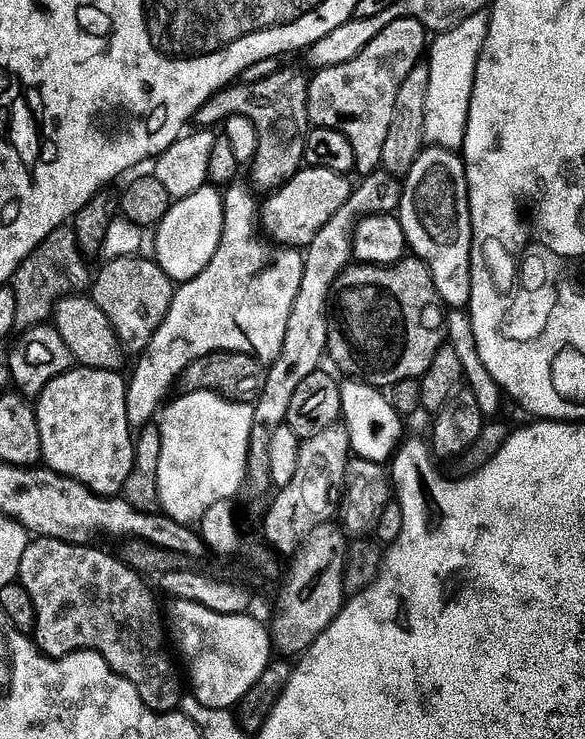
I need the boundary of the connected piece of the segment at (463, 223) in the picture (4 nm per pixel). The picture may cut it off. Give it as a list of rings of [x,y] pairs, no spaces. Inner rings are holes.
[[[425,147],[402,183],[404,193],[400,199],[398,219],[411,255],[430,270],[441,301],[449,309],[467,309],[472,303],[472,219],[463,155],[446,148]]]

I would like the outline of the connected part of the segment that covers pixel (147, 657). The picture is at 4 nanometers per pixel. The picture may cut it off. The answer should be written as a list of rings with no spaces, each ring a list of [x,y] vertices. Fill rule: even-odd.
[[[36,538],[29,543],[26,554],[18,561],[20,583],[32,599],[36,612],[35,647],[49,658],[63,658],[73,652],[97,652],[112,667],[116,675],[131,684],[142,686],[144,705],[154,712],[163,713],[169,696],[180,692],[180,680],[176,668],[164,652],[166,624],[160,621],[160,608],[148,593],[145,581],[131,570],[121,559],[114,556],[107,560],[100,555],[100,548],[87,544],[67,544],[61,540]]]

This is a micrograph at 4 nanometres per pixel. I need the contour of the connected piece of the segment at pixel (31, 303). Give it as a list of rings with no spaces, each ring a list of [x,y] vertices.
[[[72,226],[54,230],[50,238],[41,242],[22,262],[22,266],[10,281],[10,287],[16,293],[18,302],[17,325],[43,325],[47,321],[44,319],[53,315],[56,305],[64,297],[83,293],[90,284],[88,268],[84,263],[86,257],[80,250],[76,231]]]

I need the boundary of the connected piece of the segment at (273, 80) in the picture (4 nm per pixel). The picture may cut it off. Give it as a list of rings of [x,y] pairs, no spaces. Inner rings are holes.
[[[281,67],[272,75],[254,84],[237,82],[210,97],[196,112],[195,127],[212,130],[232,116],[242,116],[254,124],[259,146],[251,165],[251,185],[263,194],[277,191],[300,172],[305,165],[305,148],[309,122],[309,75],[296,68]]]

